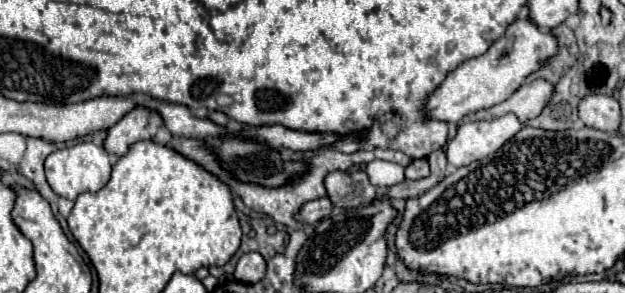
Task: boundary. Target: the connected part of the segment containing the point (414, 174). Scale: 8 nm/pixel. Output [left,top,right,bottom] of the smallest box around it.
[404,159,430,179]

